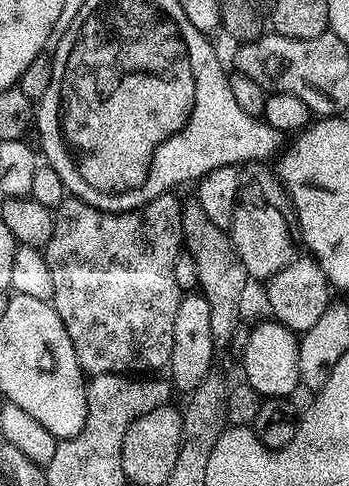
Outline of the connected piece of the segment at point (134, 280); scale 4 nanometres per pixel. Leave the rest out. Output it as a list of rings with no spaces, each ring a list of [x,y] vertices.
[[[169,193],[158,197],[154,201],[150,201],[145,207],[138,207],[135,211],[103,211],[94,205],[90,205],[86,201],[77,199],[75,197],[65,197],[60,207],[55,208],[54,214],[56,220],[54,221],[54,233],[50,233],[50,241],[42,249],[46,257],[46,265],[50,265],[50,273],[54,280],[54,297],[50,301],[53,309],[58,313],[58,317],[62,317],[62,325],[66,325],[66,333],[70,333],[70,341],[74,345],[74,353],[80,362],[80,368],[84,370],[89,376],[105,375],[106,373],[114,373],[115,375],[126,375],[129,373],[156,373],[159,367],[167,368],[172,361],[172,350],[174,349],[174,316],[178,313],[178,305],[180,304],[182,293],[178,289],[178,281],[174,281],[174,261],[178,261],[178,257],[182,253],[182,244],[184,238],[182,237],[182,203],[181,200],[175,199],[175,194]]]

